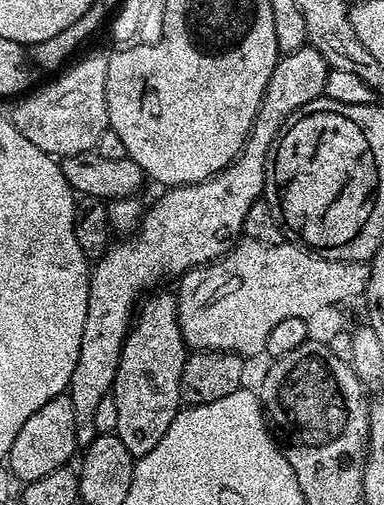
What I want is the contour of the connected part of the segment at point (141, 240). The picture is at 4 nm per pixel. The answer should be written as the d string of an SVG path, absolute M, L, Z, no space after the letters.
M312 47L301 48L295 52L287 52L279 55L278 64L272 70L272 78L268 82L266 87L266 93L262 99L262 105L260 110L256 114L254 119L254 125L250 131L250 139L247 140L245 148L242 149L242 153L224 169L223 172L219 172L216 176L211 176L210 179L200 182L199 184L181 184L178 188L166 188L163 191L163 196L155 202L154 205L145 209L142 217L141 224L138 225L136 231L133 234L127 235L119 242L111 243L110 247L106 249L106 253L96 261L93 265L90 273L90 293L88 294L88 318L84 318L84 338L80 338L80 358L76 358L76 370L72 370L72 378L70 379L70 386L68 389L68 395L72 398L72 414L74 415L74 425L76 426L76 445L85 446L91 444L94 441L96 435L94 430L94 419L96 418L96 406L100 403L100 398L111 395L114 379L116 378L116 366L120 362L120 354L122 353L122 347L126 341L126 335L130 332L130 326L132 323L132 317L136 312L136 305L147 295L148 290L153 289L154 283L157 280L166 280L169 276L174 278L181 277L183 272L189 272L191 268L201 268L203 264L208 264L216 260L222 259L227 252L230 251L232 245L243 235L242 227L244 226L244 218L248 218L248 210L252 210L252 206L263 195L264 189L268 184L268 157L271 155L272 149L278 139L278 135L282 132L286 126L287 120L290 119L292 113L296 110L300 110L300 106L304 106L308 102L319 99L325 93L326 79L330 73L331 67L326 63L324 54L320 54L320 50L316 50Z

